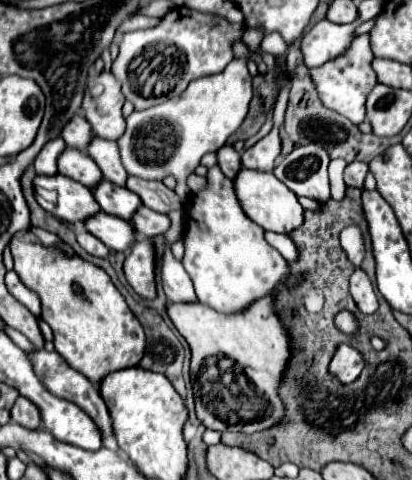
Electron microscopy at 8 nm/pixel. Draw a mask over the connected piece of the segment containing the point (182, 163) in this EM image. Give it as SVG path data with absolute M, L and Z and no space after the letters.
M231 60L223 72L193 80L181 96L175 96L159 106L151 106L141 112L135 110L127 118L125 134L117 140L125 170L129 174L145 178L145 180L163 180L165 176L175 176L177 178L177 194L183 200L187 200L191 194L191 190L187 186L187 176L195 172L203 154L217 152L227 142L227 138L241 126L241 122L247 116L251 98L253 98L253 76L247 70L247 62L245 60Z

